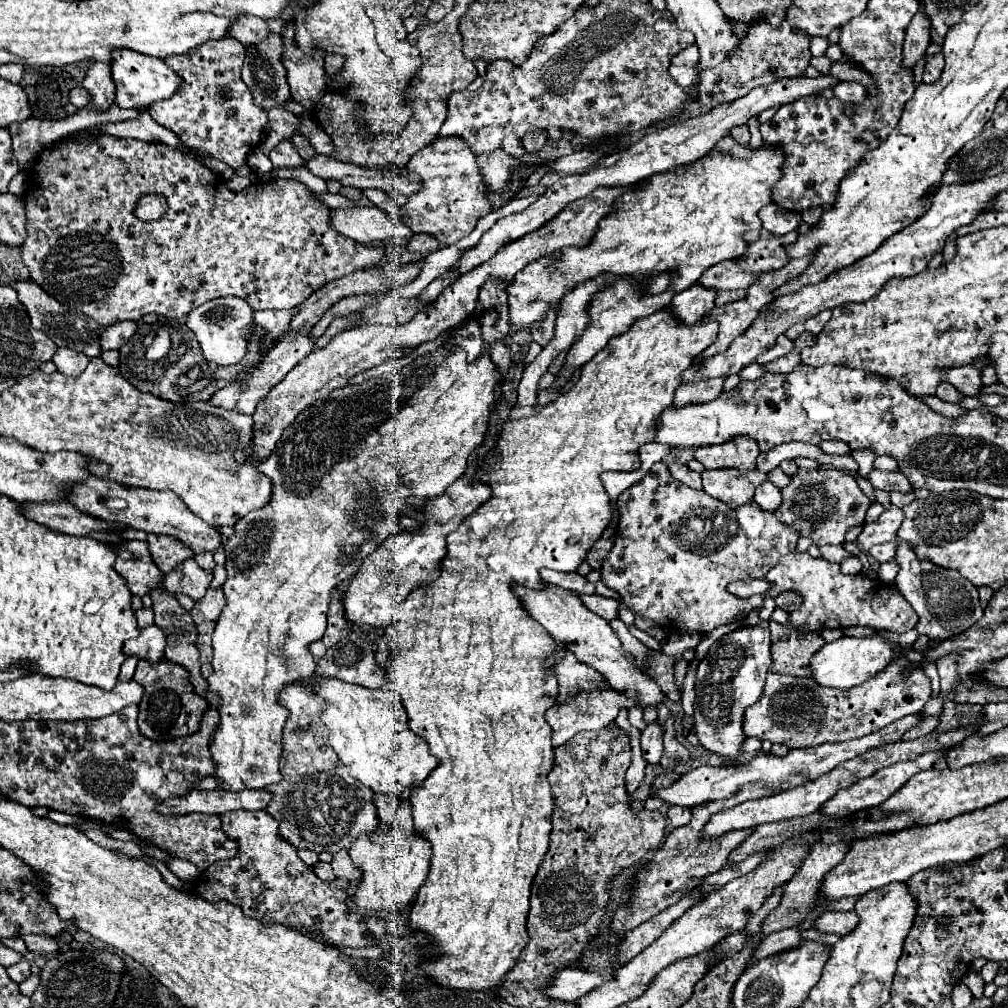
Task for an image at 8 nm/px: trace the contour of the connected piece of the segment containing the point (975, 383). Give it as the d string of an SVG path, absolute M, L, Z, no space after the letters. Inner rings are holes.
M972 365L966 367L952 367L950 371L942 371L946 373L948 383L952 383L958 391L962 391L964 395L978 395L982 381L980 381L980 371L974 369Z

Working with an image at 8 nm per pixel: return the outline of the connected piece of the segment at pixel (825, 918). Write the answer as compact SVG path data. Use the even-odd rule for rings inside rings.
M826 911L820 917L814 919L814 929L822 933L834 933L834 935L846 935L850 933L858 923L858 917L854 911Z

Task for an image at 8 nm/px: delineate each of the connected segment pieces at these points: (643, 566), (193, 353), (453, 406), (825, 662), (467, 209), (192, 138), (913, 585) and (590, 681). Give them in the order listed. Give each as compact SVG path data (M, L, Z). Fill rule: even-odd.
M656 463L648 473L646 477L640 481L640 483L634 483L632 487L628 487L620 497L618 497L618 511L620 511L620 523L618 523L618 533L614 537L614 545L611 551L604 561L602 561L601 576L604 585L613 589L620 595L620 605L628 605L630 611L636 615L636 617L644 617L644 619L650 619L654 623L658 623L660 627L668 627L668 629L682 629L682 631L702 631L702 633L710 633L714 631L716 627L720 625L726 625L730 623L740 611L752 611L752 609L762 609L762 597L750 597L750 599L738 599L734 597L726 587L732 583L732 581L740 581L740 579L760 579L764 577L770 567L774 567L774 563L778 563L784 555L792 553L794 547L796 547L796 541L800 539L798 531L794 531L794 527L786 527L782 525L770 511L764 511L760 509L756 503L748 503L748 505L742 505L738 509L728 509L726 503L718 501L718 499L712 499L710 495L706 495L706 491L694 491L692 487L686 487L684 483L678 483L674 479L666 481L666 465L664 463Z
M160 317L156 323L142 323L136 329L134 337L130 337L128 343L124 343L120 347L118 369L124 371L122 375L136 389L154 393L162 399L168 399L168 401L174 401L174 403L208 401L210 395L214 395L214 391L218 391L218 389L226 387L230 381L238 379L240 371L246 371L250 365L254 365L258 361L258 357L260 357L258 341L260 341L262 335L264 335L262 327L256 325L254 335L250 337L250 347L248 347L246 359L242 359L242 363L238 363L234 367L224 367L224 373L222 373L220 367L216 367L216 365L212 365L204 359L204 355L200 351L200 343L196 341L194 333L186 325L182 325L176 319Z
M454 349L454 351L434 351L428 357L418 357L412 361L412 365L402 367L400 371L390 373L390 375L382 375L376 379L368 379L360 385L346 385L344 389L336 389L332 391L332 395L328 399L318 399L316 403L312 403L306 411L302 411L296 421L282 433L282 439L278 441L276 449L272 451L272 455L258 467L258 471L262 471L264 475L268 475L274 483L274 495L272 501L258 511L252 511L250 515L246 515L242 521L238 521L236 525L236 533L228 539L228 543L224 545L224 553L226 553L226 571L228 577L222 585L224 597L226 597L226 607L220 613L220 619L216 623L214 635L212 635L212 647L214 647L214 659L212 659L212 667L214 667L214 675L208 677L210 683L210 691L218 693L222 697L222 707L218 709L222 721L218 731L212 735L210 741L210 751L212 751L212 759L216 761L216 777L220 777L224 781L222 789L228 791L244 791L244 789L264 789L266 785L278 783L280 781L280 753L282 753L282 731L288 719L288 711L284 707L280 707L276 703L276 695L278 691L286 685L286 683L300 683L302 679L310 677L316 669L316 663L308 651L308 645L312 641L322 639L324 631L326 631L326 611L328 605L332 601L332 589L338 587L342 581L352 579L362 561L376 551L376 547L390 535L402 531L404 527L400 525L398 517L402 513L406 513L406 509L410 509L410 505L406 503L406 497L410 495L418 495L422 499L432 499L436 495L440 495L452 481L456 481L464 471L466 471L466 461L468 455L482 443L484 433L488 429L488 417L490 417L490 407L494 405L494 383L498 383L502 377L498 375L496 365L490 361L490 353L482 355L480 359L476 359L474 363L466 363L466 355L462 349ZM366 491L374 495L376 503L378 503L378 511L382 513L382 517L378 519L378 523L374 525L374 531L362 531L352 515L354 511L358 511L360 507L364 507L366 501Z
M844 635L832 643L826 643L820 651L816 651L816 655L808 663L808 669L810 669L810 677L814 679L814 683L822 687L850 689L850 687L864 683L878 671L882 671L892 659L894 659L894 649L888 641L878 639L878 637L858 639L858 637Z
M456 135L436 137L430 147L424 147L410 157L406 171L418 177L422 187L406 197L406 205L402 207L404 223L414 233L434 235L442 247L466 237L476 227L478 219L490 213L480 169L464 139L458 139Z
M234 37L206 43L192 55L164 59L164 63L184 79L184 87L180 87L170 99L158 101L150 107L152 119L178 133L188 149L208 153L228 163L232 169L246 163L246 153L260 145L268 125L268 111L254 103L254 95L250 95L250 89L240 77L244 59L246 47Z
M898 541L898 551L896 551L896 563L900 567L894 583L898 591L904 595L904 599L914 607L918 613L918 633L926 635L928 639L948 639L952 635L958 635L966 631L974 621L982 617L982 607L978 601L978 589L968 583L958 571L942 569L934 563L920 561L912 547L906 541Z
M566 651L562 661L550 667L550 673L554 673L560 683L558 703L562 703L562 699L566 699L570 691L578 691L578 687L610 687L610 683L606 683L606 679L598 675L598 671L584 663L578 663L576 657Z

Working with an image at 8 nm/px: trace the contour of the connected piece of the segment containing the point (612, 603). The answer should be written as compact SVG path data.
M578 595L582 599L582 603L596 615L604 617L606 621L618 617L618 601L616 599L610 599L610 597L602 597L602 595Z

